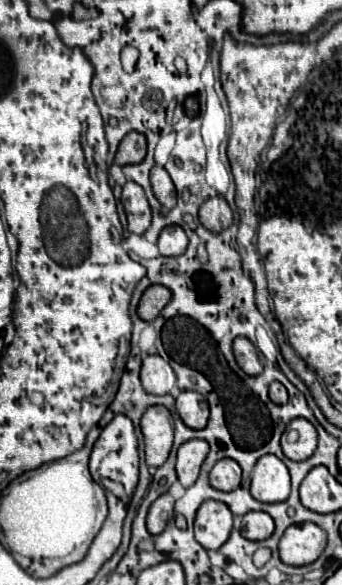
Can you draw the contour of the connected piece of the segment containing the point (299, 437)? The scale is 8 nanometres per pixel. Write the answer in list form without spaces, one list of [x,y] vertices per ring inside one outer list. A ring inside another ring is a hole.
[[[293,419],[283,437],[281,447],[287,459],[291,461],[305,461],[317,449],[317,431],[307,419]]]

